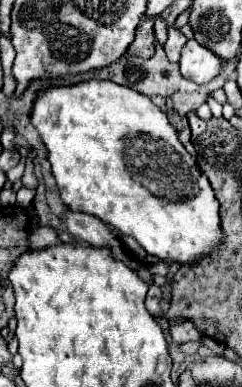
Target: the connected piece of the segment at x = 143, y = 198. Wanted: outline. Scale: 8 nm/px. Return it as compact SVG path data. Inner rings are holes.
M96 78L62 88L50 86L38 92L30 112L30 120L48 148L48 160L52 164L52 174L56 178L60 198L68 206L62 222L66 230L80 242L86 242L90 246L112 246L112 254L134 270L138 268L138 262L128 252L124 252L122 244L114 238L104 222L112 224L122 234L132 236L148 254L164 262L196 262L200 256L208 254L214 244L220 242L222 232L218 218L218 200L212 192L212 186L204 172L198 170L196 160L178 140L178 134L168 122L168 116L156 104L152 104L148 96L132 88ZM142 136L150 136L152 140L166 140L166 148L144 148Z

